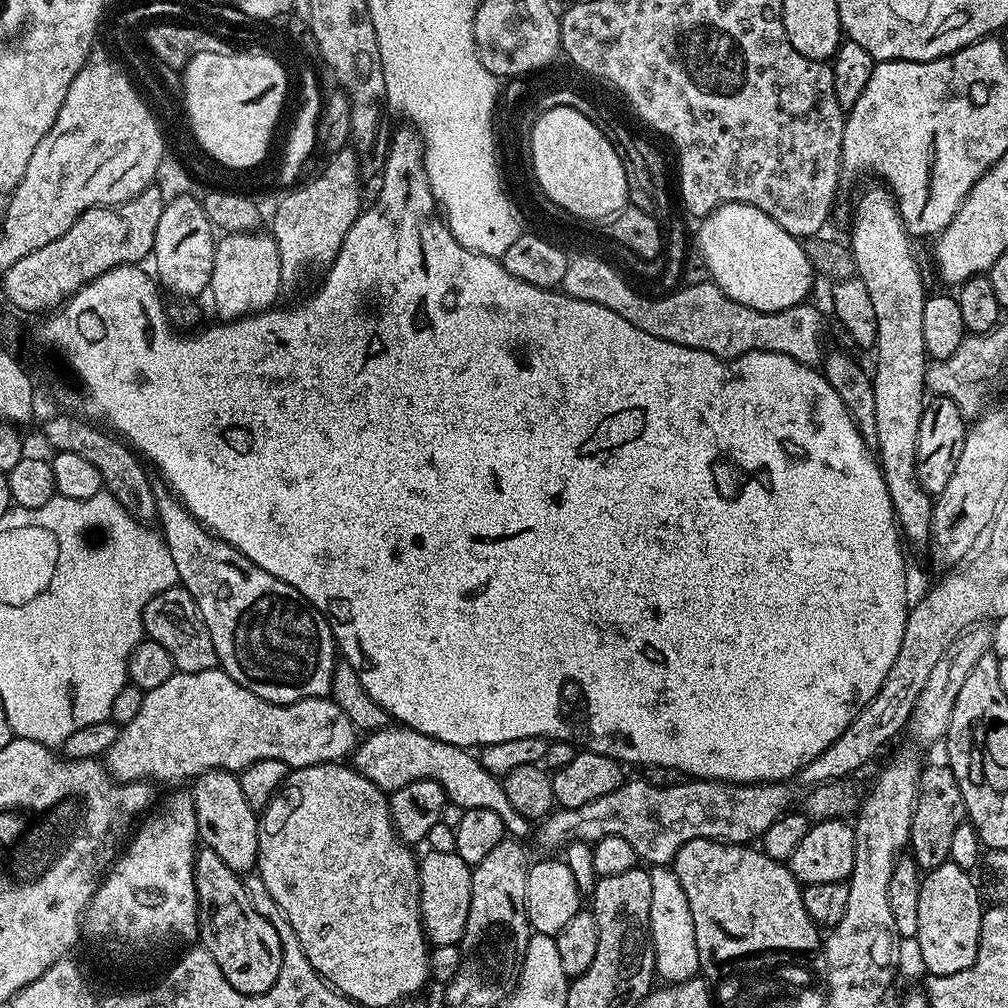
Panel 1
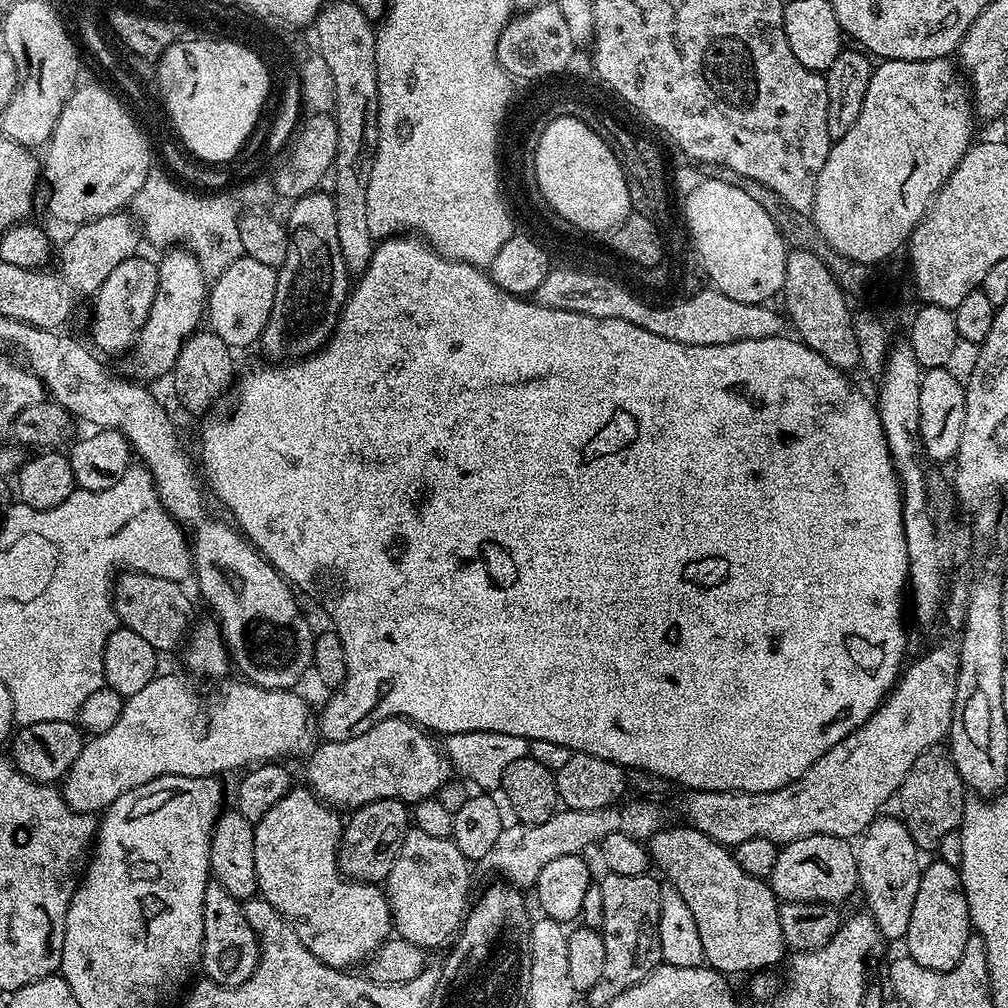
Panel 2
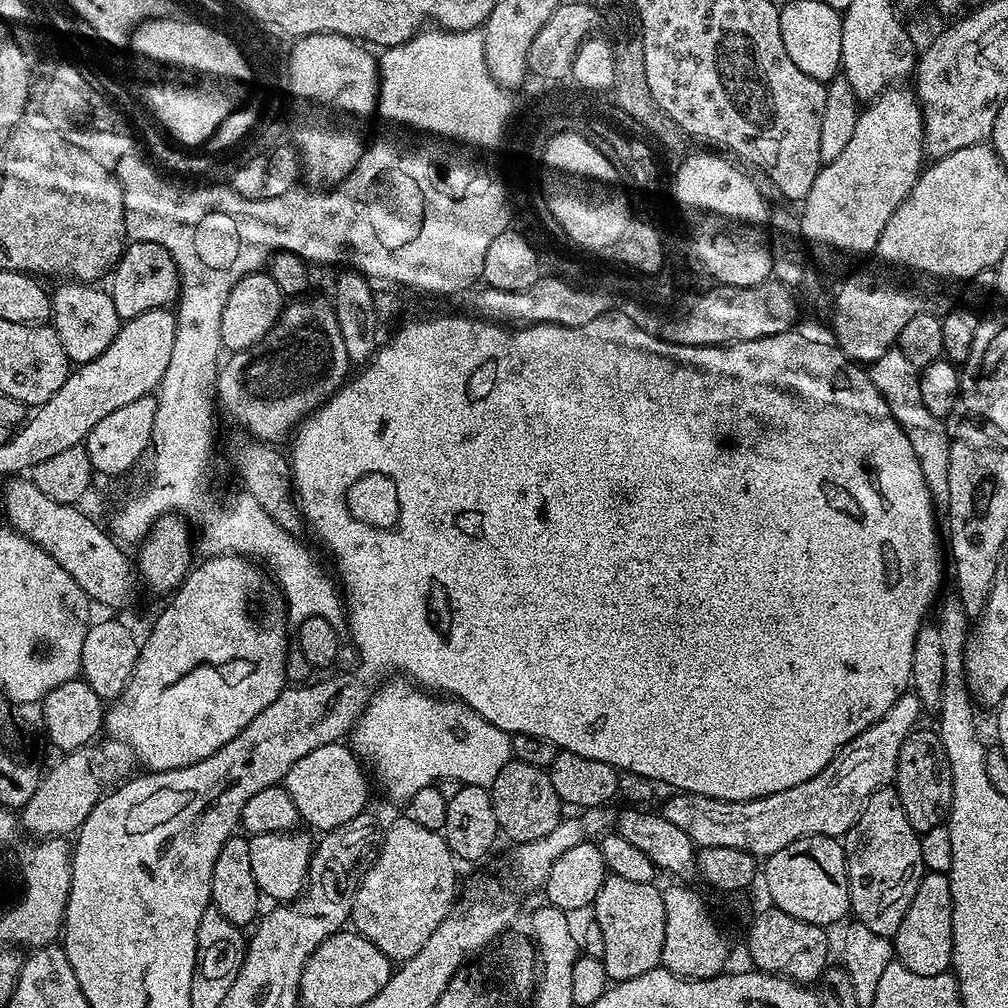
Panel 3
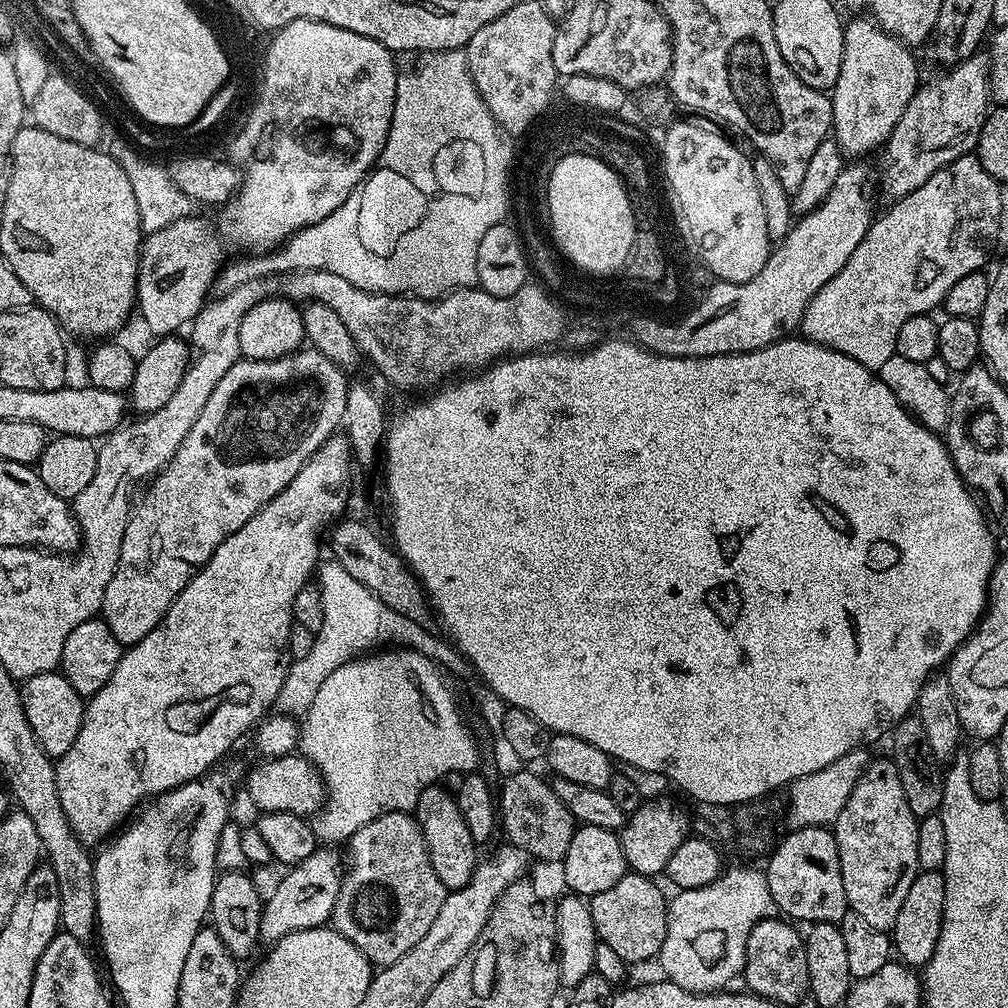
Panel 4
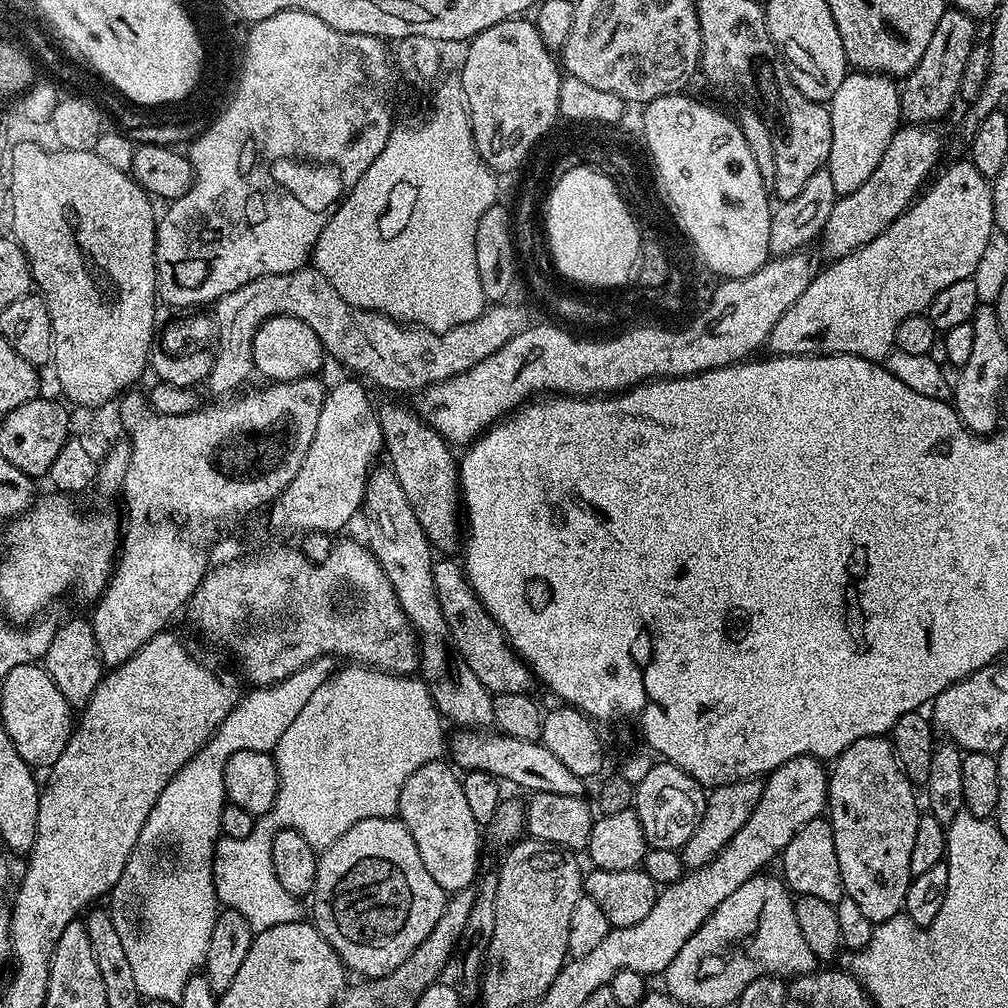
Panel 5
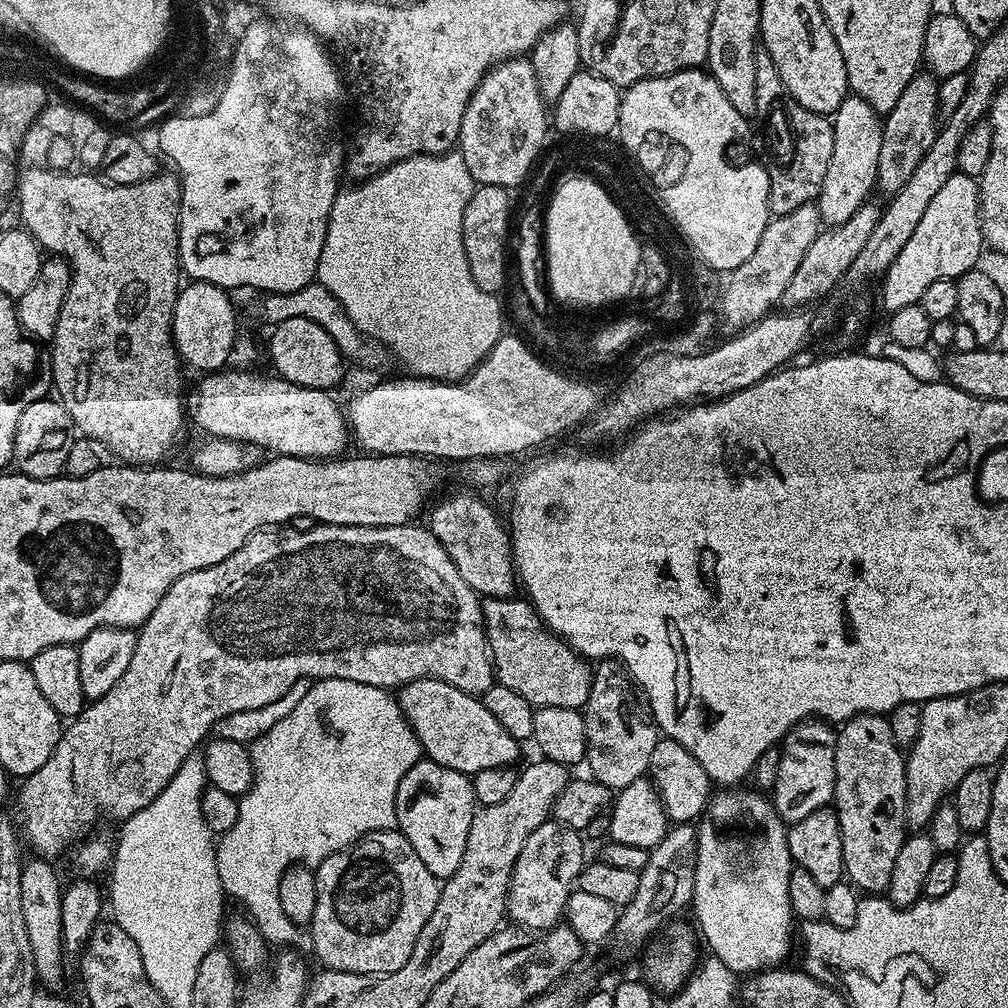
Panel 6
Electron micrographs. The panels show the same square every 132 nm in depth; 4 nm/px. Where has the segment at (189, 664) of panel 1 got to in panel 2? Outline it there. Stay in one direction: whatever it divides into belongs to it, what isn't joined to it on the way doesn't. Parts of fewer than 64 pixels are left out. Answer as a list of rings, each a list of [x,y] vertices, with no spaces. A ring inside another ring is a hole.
[[[121,571],[114,581],[112,603],[116,606],[116,619],[123,627],[134,630],[134,634],[146,638],[157,653],[172,652],[185,643],[193,627],[192,604],[174,580],[154,578],[141,572]]]

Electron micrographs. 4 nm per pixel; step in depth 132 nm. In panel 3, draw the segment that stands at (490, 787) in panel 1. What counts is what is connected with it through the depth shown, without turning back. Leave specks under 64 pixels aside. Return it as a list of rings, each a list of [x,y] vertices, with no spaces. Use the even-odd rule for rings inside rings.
[[[337,742],[318,746],[318,750],[310,750],[310,754],[306,754],[306,758],[298,758],[298,762],[294,762],[294,766],[290,766],[290,770],[284,775],[282,786],[290,794],[290,798],[294,798],[294,806],[298,806],[301,821],[305,825],[309,824],[309,826],[307,825],[309,829],[317,828],[317,833],[323,834],[342,826],[342,822],[350,822],[350,818],[361,815],[367,809],[364,807],[368,804],[369,773],[366,768],[366,773],[364,773],[363,767],[365,768],[365,765],[360,757],[347,743]]]

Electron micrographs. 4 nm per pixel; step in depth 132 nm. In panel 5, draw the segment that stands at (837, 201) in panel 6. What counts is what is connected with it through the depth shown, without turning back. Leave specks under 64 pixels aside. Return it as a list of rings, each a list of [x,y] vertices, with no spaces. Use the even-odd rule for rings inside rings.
[[[849,71],[842,86],[832,95],[830,101],[832,114],[832,141],[830,158],[826,165],[830,179],[834,181],[837,197],[850,194],[874,174],[890,138],[894,138],[897,128],[901,127],[900,90],[897,81],[879,72]]]

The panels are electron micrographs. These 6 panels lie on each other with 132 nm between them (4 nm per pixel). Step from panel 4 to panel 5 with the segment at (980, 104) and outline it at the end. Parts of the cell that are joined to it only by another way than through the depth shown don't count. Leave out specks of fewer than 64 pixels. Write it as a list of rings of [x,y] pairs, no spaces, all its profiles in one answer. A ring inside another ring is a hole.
[[[909,123],[897,128],[874,174],[870,174],[858,190],[837,199],[834,210],[830,210],[830,218],[826,218],[824,231],[818,237],[818,245],[829,261],[840,260],[866,246],[866,242],[874,242],[874,238],[887,230],[916,199],[925,187],[932,167],[940,160],[940,136],[932,128],[935,127]]]

